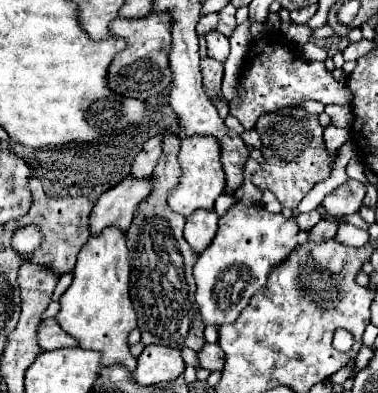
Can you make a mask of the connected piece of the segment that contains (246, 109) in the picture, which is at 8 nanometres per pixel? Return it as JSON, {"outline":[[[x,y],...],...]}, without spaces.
{"outline":[[[265,34],[263,40],[257,40],[251,46],[247,66],[241,72],[239,84],[243,86],[245,94],[235,96],[229,102],[229,108],[231,114],[237,116],[239,122],[245,126],[245,130],[251,130],[263,112],[279,110],[283,106],[295,106],[303,100],[319,100],[323,104],[351,102],[351,90],[347,90],[345,84],[337,82],[331,72],[325,70],[323,62],[305,62],[301,56],[293,54],[285,46],[277,46],[277,42],[273,44],[271,34]]]}

